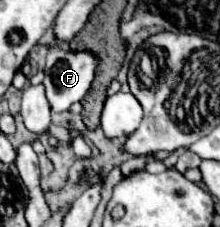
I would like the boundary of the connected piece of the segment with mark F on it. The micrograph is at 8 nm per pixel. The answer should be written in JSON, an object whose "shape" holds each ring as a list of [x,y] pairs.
{"shape":[[[56,46],[46,56],[44,90],[52,112],[66,112],[90,90],[98,60],[90,52],[70,52]]]}

